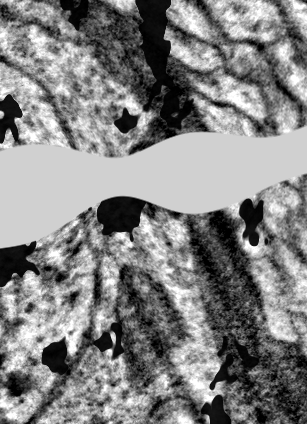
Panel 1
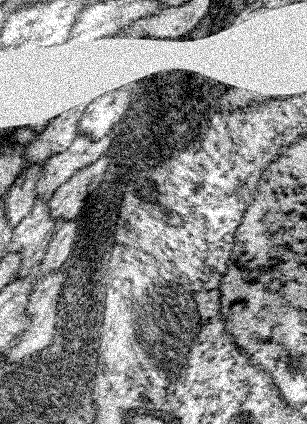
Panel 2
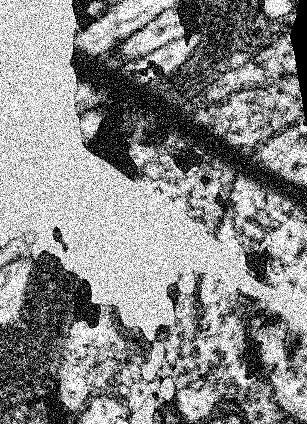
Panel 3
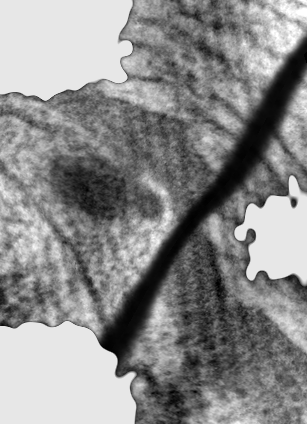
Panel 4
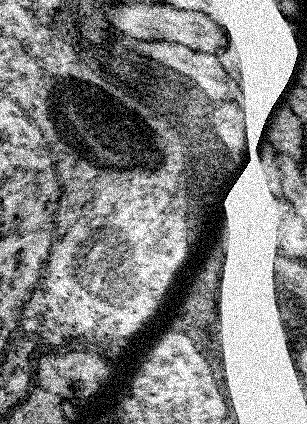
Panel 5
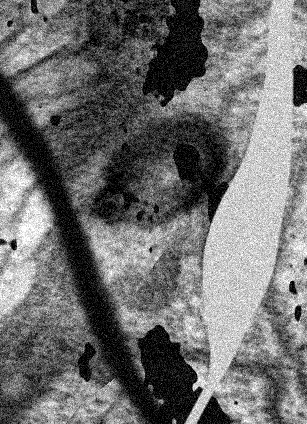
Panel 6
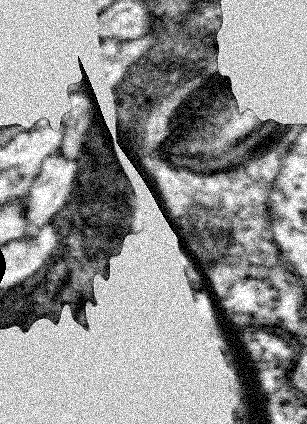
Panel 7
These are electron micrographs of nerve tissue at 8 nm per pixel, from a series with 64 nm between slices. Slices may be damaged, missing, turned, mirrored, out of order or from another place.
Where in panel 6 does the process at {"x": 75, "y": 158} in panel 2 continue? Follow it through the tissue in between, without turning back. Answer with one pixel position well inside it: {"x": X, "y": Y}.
{"x": 4, "y": 196}

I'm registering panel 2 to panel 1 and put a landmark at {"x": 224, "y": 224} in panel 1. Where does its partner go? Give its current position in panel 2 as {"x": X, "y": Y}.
{"x": 90, "y": 206}

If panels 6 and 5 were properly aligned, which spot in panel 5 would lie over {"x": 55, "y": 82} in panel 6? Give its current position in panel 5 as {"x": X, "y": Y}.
{"x": 204, "y": 46}

